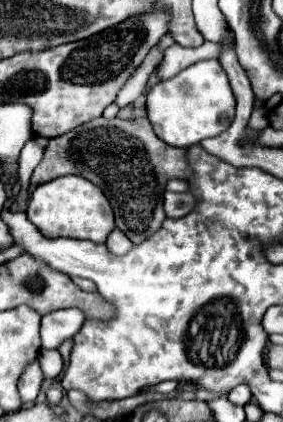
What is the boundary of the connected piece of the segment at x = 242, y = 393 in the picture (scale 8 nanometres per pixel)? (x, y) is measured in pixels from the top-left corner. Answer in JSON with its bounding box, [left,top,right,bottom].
[229,385,251,405]

